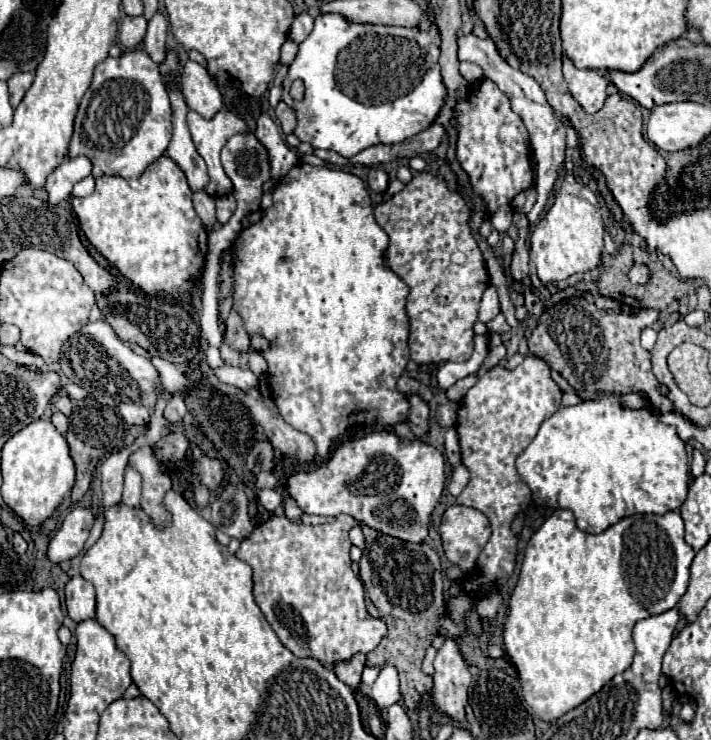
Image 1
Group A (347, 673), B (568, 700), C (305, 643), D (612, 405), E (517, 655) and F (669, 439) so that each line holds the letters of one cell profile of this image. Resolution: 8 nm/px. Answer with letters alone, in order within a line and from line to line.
A
B E
C
D F

